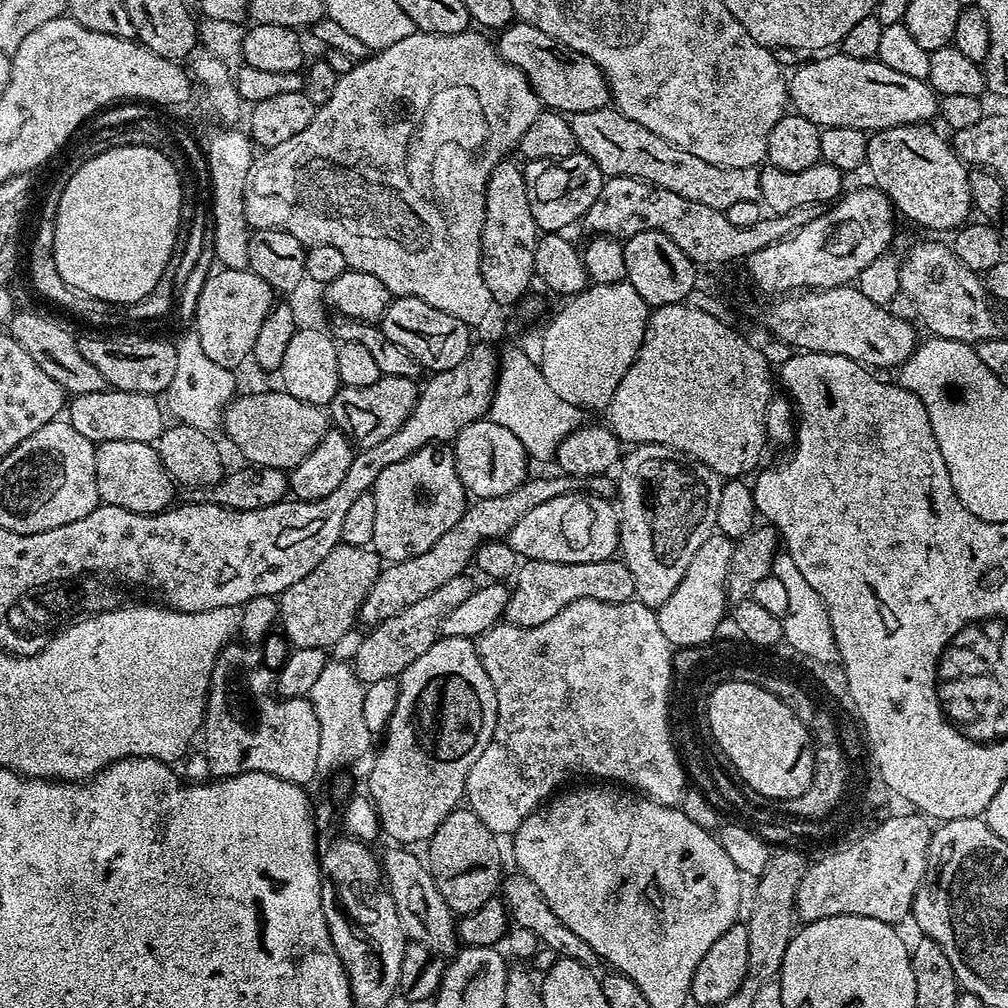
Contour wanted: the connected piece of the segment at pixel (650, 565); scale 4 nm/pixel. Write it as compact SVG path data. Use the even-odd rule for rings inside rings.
M638 444L629 452L618 468L619 551L634 574L635 599L655 610L678 590L694 554L705 551L704 543L717 531L722 480L702 462L664 444Z

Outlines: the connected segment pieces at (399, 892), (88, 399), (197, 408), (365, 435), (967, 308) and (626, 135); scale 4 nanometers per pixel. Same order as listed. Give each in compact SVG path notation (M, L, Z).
M392 846L382 856L382 872L394 898L394 910L398 910L398 922L402 922L404 935L411 943L426 946L441 958L451 957L458 948L457 917L446 906L446 898L442 898L427 863L412 852L404 846Z
M108 388L94 394L78 394L72 396L66 404L68 424L74 426L74 430L78 430L82 438L90 438L97 446L106 442L142 442L155 445L166 427L164 416L166 417L165 409L157 397L117 388Z
M188 330L181 340L175 341L176 357L178 362L174 365L174 382L170 382L166 393L166 408L172 412L177 421L189 424L200 431L208 432L212 427L219 425L222 413L228 406L228 401L237 395L236 375L237 373L226 366L218 366L202 350L202 342L198 342L198 334L195 330Z
M381 376L374 386L357 388L340 387L334 398L326 406L331 423L343 430L360 448L378 446L385 438L390 438L402 422L414 410L418 395L417 381L410 376Z
M928 238L921 244L916 244L908 252L906 259L900 266L900 290L910 294L914 302L918 302L920 311L919 323L925 324L929 328L933 337L941 336L954 342L975 345L978 338L996 338L1001 335L1000 324L996 321L996 312L993 301L988 295L987 288L984 287L983 279L977 273L972 272L952 252L947 243L939 244L939 239Z
M615 107L571 113L572 129L579 151L584 152L604 171L605 177L629 176L644 180L662 190L682 194L690 202L721 210L738 202L760 200L760 168L727 168L714 166L702 158L694 158L686 150L658 138L646 126L638 126Z

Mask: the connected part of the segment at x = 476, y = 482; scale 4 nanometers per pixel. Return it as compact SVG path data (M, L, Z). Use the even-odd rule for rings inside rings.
M490 418L470 422L470 426L462 426L457 434L450 451L456 457L458 476L462 478L464 488L476 500L482 498L498 498L498 494L510 494L519 484L529 479L528 464L530 457L528 451L498 422Z

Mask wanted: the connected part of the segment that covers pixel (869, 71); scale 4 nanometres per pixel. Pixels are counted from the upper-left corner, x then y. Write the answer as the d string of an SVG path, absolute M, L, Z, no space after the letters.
M824 54L821 60L812 60L809 64L804 64L797 70L793 76L787 81L788 98L791 107L794 109L795 115L802 118L810 118L810 122L820 125L821 128L833 128L834 126L850 126L862 130L866 134L881 132L887 128L894 126L906 126L907 124L922 124L931 121L931 116L935 117L938 112L938 93L932 88L927 80L919 80L918 78L909 78L907 74L898 74L898 70L890 70L890 66L886 66L881 60L859 60L858 58L850 58L843 54L837 56L828 56L832 54Z

